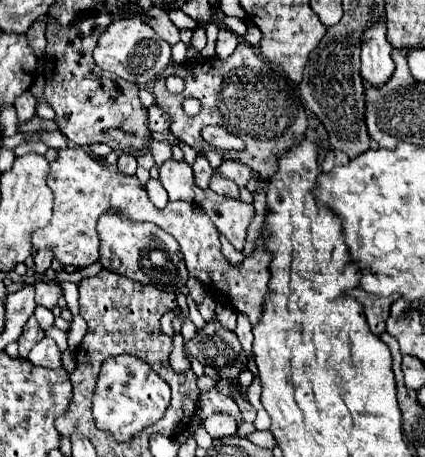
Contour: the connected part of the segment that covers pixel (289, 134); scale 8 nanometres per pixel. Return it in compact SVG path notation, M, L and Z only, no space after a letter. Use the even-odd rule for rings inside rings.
M241 39L229 59L201 57L195 61L187 61L183 67L177 67L175 73L179 73L179 69L183 69L185 77L193 79L185 81L187 89L181 95L167 93L163 81L155 83L153 93L157 105L171 117L171 133L179 141L191 145L195 151L209 149L207 141L203 141L201 137L201 129L207 125L221 125L227 131L241 137L247 145L243 153L233 157L239 157L239 161L249 163L251 169L259 173L259 179L265 179L273 177L279 169L277 161L291 147L299 145L305 139L307 115L295 87L281 73L277 75L277 71L273 71L273 67L265 63L259 51L247 41ZM187 97L201 101L201 111L197 113L197 117L189 117L183 111L183 99Z

